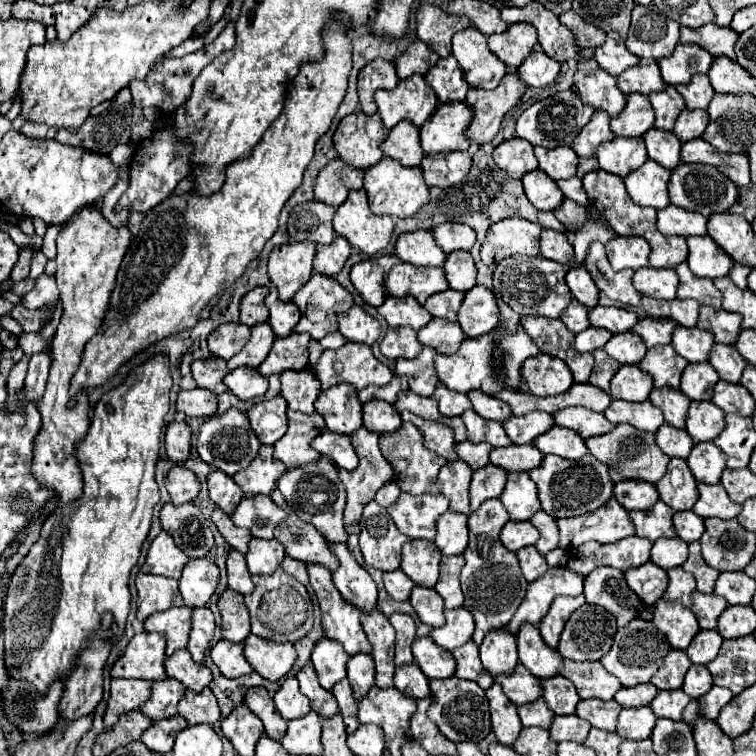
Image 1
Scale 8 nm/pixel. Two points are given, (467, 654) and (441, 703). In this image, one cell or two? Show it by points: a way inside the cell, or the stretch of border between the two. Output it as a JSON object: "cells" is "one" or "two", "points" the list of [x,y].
{"cells":"two","points":[[455,674],[462,679],[476,681],[482,689],[486,690]]}

